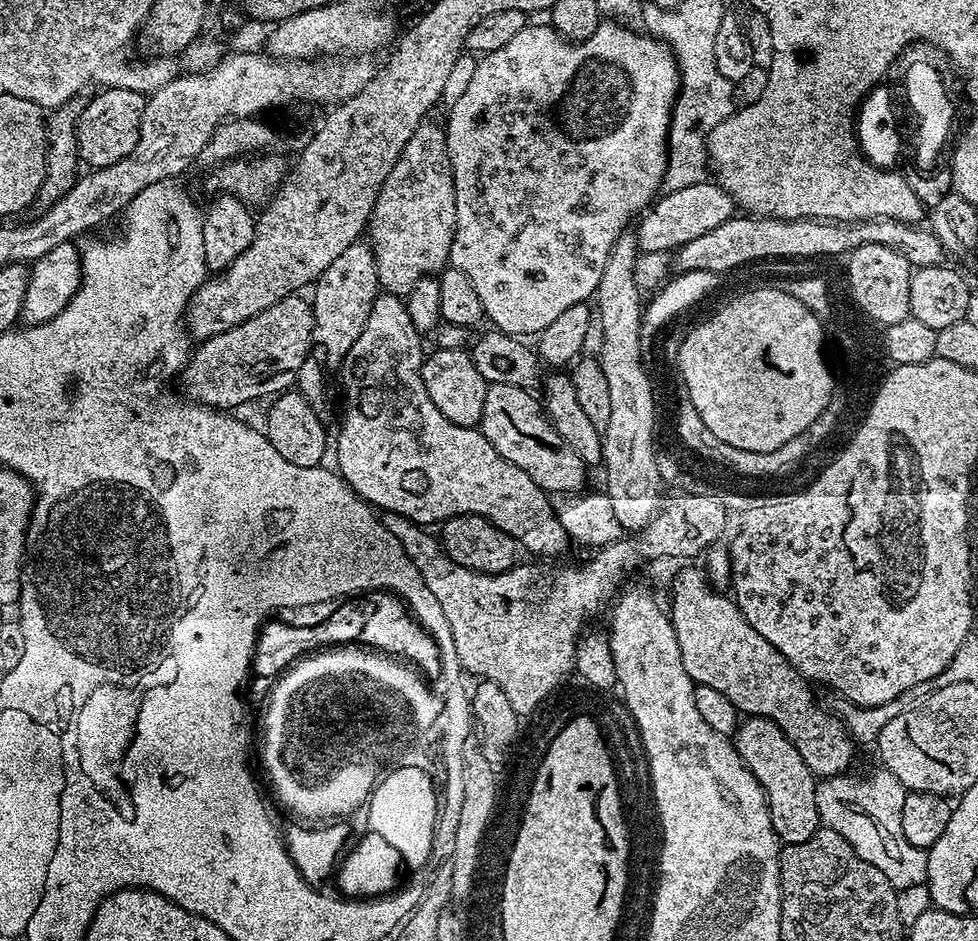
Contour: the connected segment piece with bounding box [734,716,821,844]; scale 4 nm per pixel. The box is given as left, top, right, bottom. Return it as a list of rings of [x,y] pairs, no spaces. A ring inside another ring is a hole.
[[[749,716],[737,727],[734,733],[734,743],[736,753],[744,759],[744,765],[754,774],[754,778],[758,778],[758,782],[764,788],[764,793],[768,796],[770,818],[774,822],[774,830],[780,841],[784,844],[806,842],[806,838],[813,836],[817,828],[821,827],[818,806],[816,805],[818,780],[812,775],[806,762],[802,762],[802,754],[798,754],[794,742],[790,742],[788,735],[773,720],[767,720],[761,716]]]

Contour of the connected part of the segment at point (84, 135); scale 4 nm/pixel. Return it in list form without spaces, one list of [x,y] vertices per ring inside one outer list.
[[[125,88],[105,89],[97,94],[99,95],[85,106],[84,113],[79,113],[76,125],[76,142],[80,149],[80,159],[89,169],[114,166],[118,162],[122,162],[122,158],[126,158],[130,154],[130,150],[134,150],[134,146],[138,146],[146,103],[145,93],[134,92]]]

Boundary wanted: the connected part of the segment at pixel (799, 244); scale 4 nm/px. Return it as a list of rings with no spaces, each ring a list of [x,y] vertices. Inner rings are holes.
[[[739,215],[727,220],[718,230],[710,234],[702,234],[702,238],[694,238],[694,242],[686,242],[675,253],[674,259],[681,273],[688,271],[712,271],[727,274],[743,264],[752,264],[755,260],[792,260],[797,256],[804,260],[807,256],[840,256],[851,254],[856,248],[866,244],[880,244],[884,248],[895,248],[916,268],[925,268],[931,264],[939,264],[945,259],[946,253],[940,244],[940,239],[927,227],[920,228],[916,224],[902,224],[896,220],[872,220],[869,222],[829,222],[827,220],[774,220],[771,218],[749,218]]]

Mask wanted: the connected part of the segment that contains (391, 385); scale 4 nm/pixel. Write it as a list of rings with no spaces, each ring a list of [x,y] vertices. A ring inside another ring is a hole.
[[[381,291],[372,304],[368,321],[358,342],[354,342],[354,346],[350,346],[346,357],[348,381],[344,384],[344,421],[341,422],[340,433],[336,436],[337,465],[335,464],[344,483],[373,509],[379,510],[381,513],[397,512],[421,526],[433,526],[432,524],[436,523],[439,525],[445,520],[452,520],[455,516],[481,516],[515,538],[521,549],[529,548],[530,551],[537,552],[540,556],[556,556],[559,552],[566,551],[568,544],[570,545],[570,537],[556,517],[549,493],[538,487],[534,478],[530,478],[530,474],[526,474],[526,470],[518,470],[518,466],[506,462],[506,458],[502,458],[502,454],[498,454],[498,450],[494,450],[494,446],[490,446],[490,442],[484,437],[484,433],[480,431],[479,427],[454,426],[454,422],[450,422],[446,418],[446,414],[442,414],[442,410],[438,410],[438,406],[434,406],[434,402],[430,402],[430,398],[426,394],[426,386],[420,377],[426,355],[426,348],[420,345],[420,340],[422,340],[422,333],[416,329],[414,322],[410,322],[407,303],[399,296]]]

